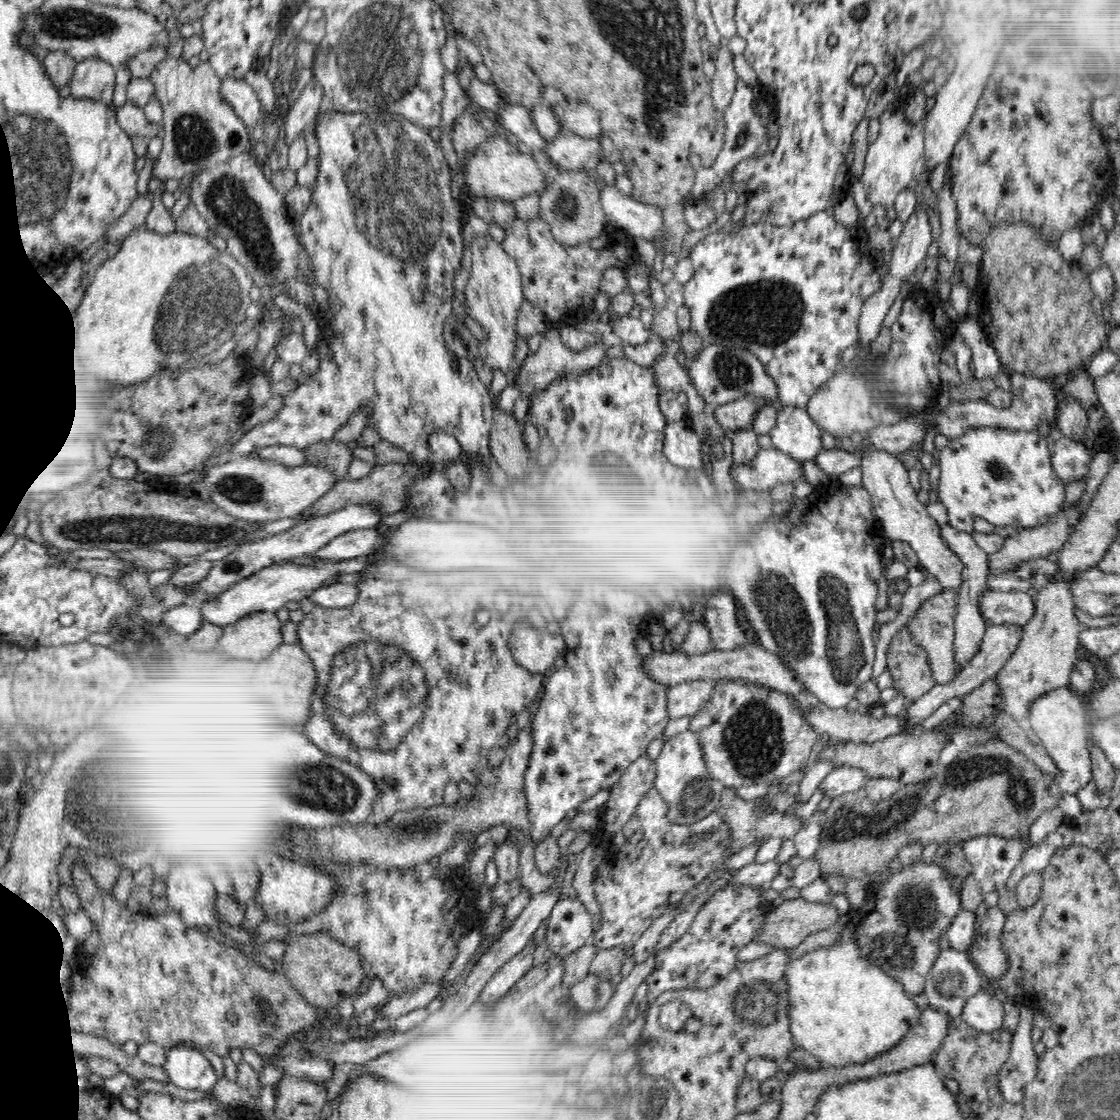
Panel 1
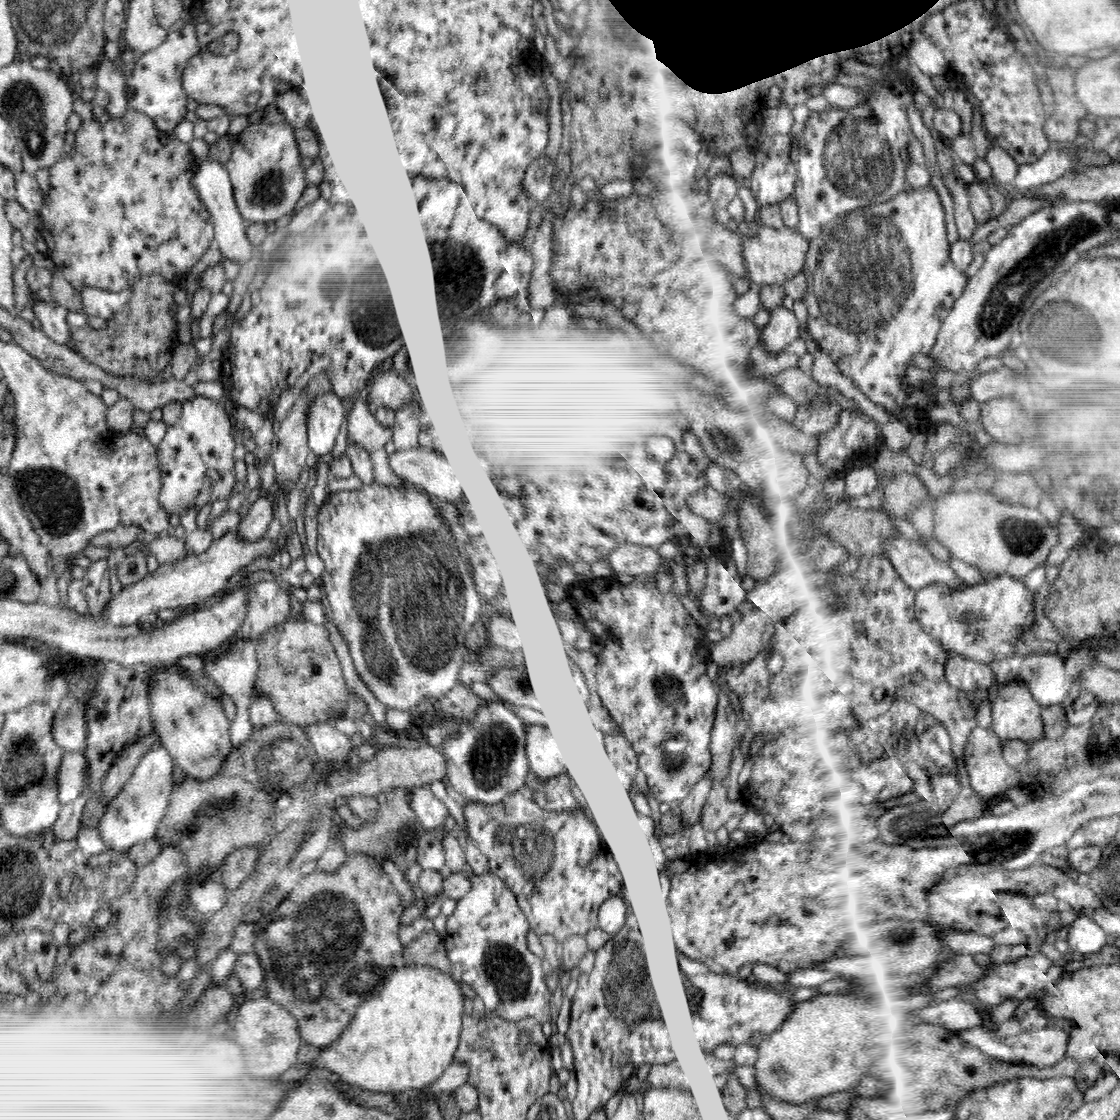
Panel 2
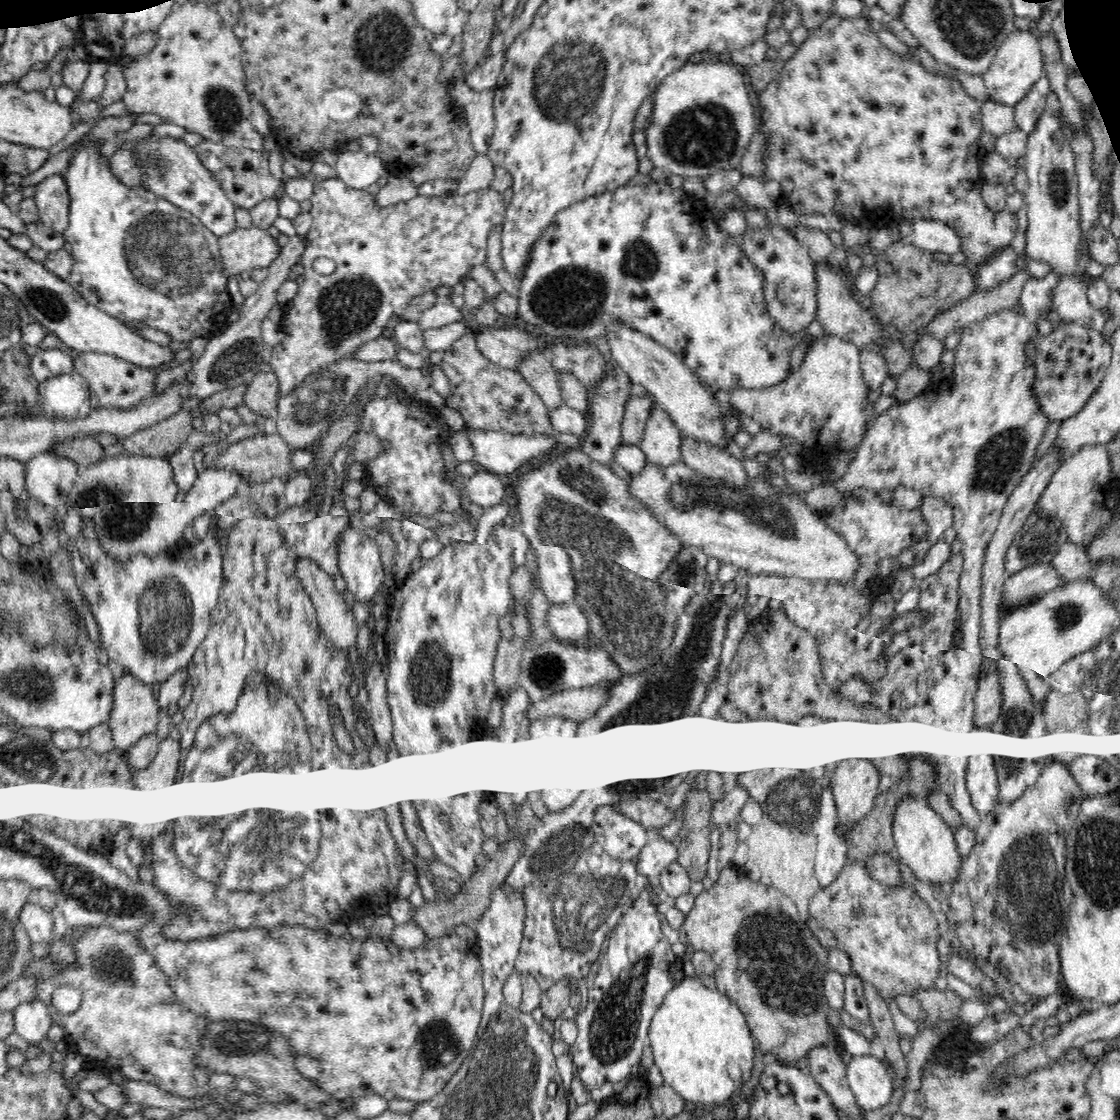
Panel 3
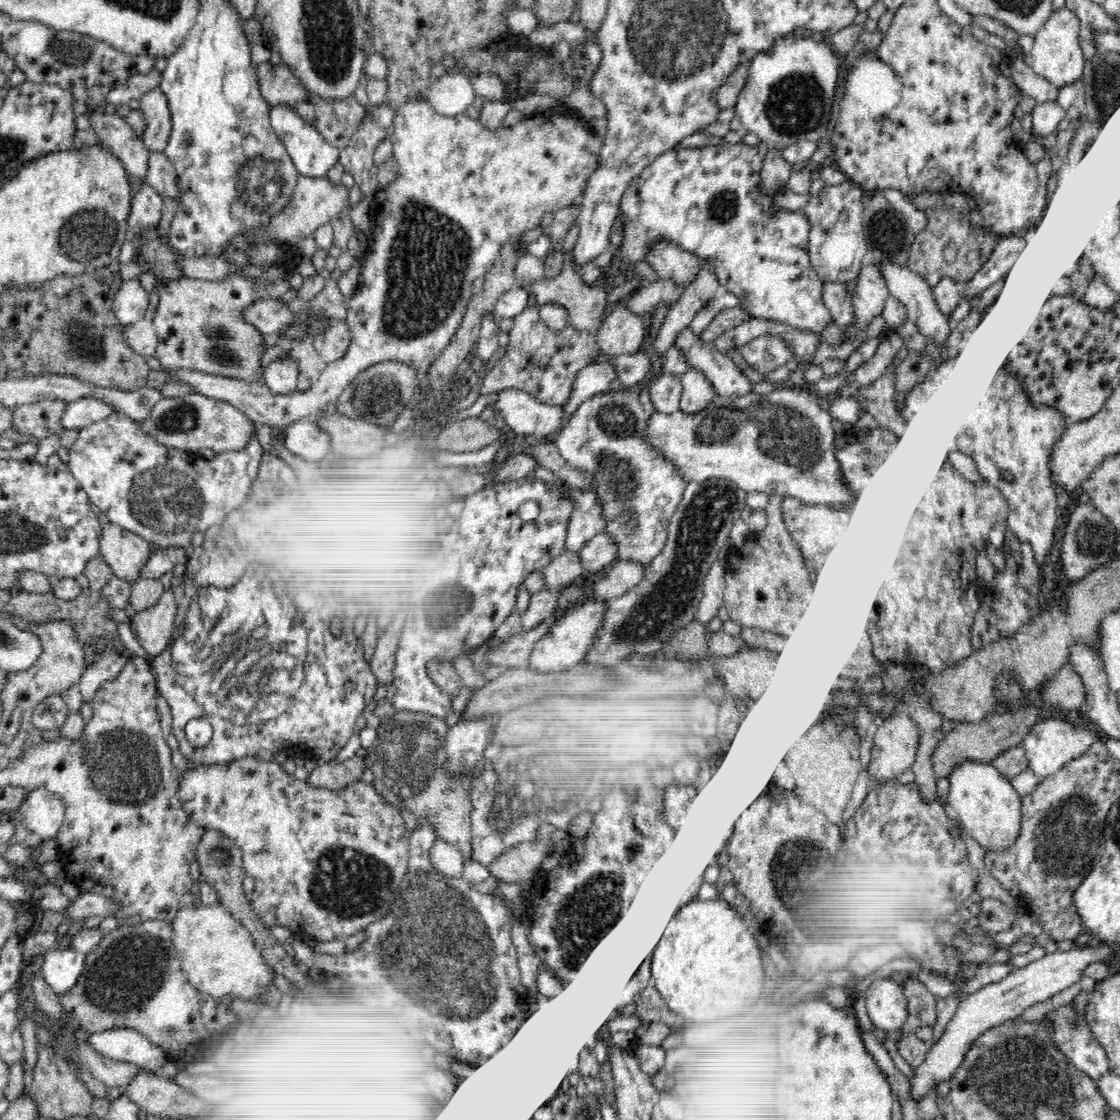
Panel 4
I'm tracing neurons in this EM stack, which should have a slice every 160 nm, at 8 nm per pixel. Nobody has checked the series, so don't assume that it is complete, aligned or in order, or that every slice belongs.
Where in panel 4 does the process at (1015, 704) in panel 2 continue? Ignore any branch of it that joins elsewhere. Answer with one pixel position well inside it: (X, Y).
(124, 551)

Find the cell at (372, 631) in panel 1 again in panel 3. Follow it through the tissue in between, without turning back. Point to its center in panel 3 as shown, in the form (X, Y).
(260, 609)

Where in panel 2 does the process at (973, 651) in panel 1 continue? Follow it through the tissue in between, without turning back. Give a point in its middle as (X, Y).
(256, 519)

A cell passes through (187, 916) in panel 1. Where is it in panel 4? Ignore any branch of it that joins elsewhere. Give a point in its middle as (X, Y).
(44, 812)

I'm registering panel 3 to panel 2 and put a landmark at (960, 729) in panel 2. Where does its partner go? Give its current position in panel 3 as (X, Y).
(192, 739)

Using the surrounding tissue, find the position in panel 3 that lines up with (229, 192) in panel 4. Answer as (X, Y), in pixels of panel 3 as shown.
(133, 259)

